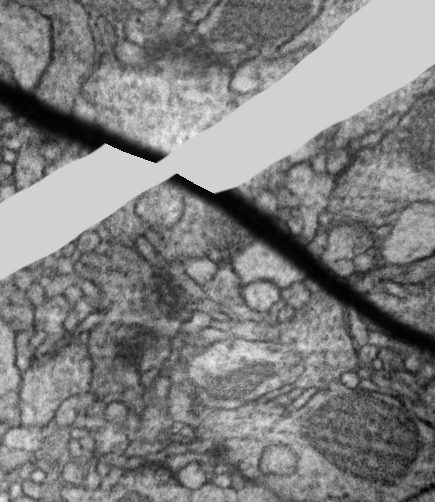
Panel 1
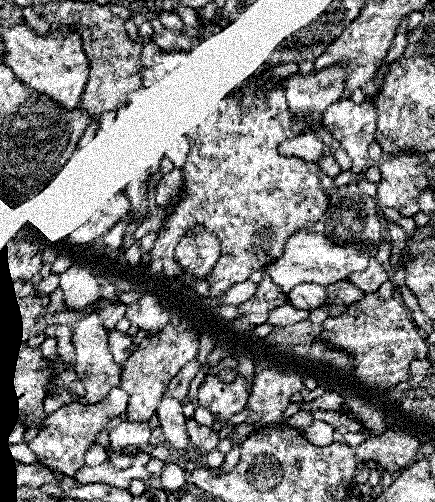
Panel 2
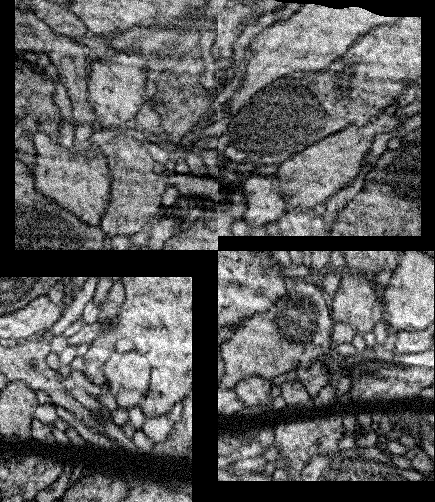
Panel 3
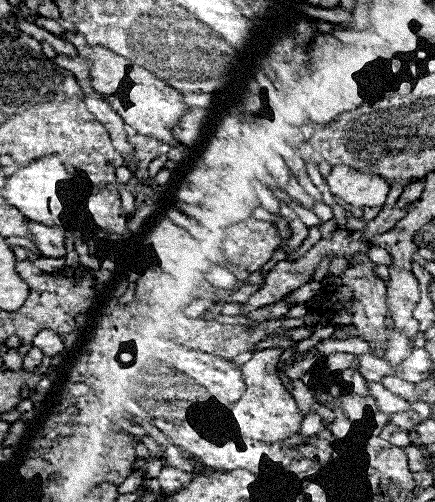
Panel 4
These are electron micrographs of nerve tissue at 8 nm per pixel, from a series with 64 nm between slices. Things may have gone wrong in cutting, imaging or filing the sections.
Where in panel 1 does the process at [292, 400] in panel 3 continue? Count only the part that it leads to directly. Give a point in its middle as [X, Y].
[296, 295]

